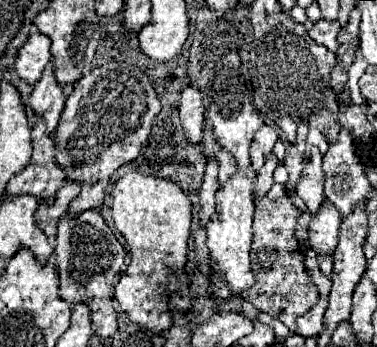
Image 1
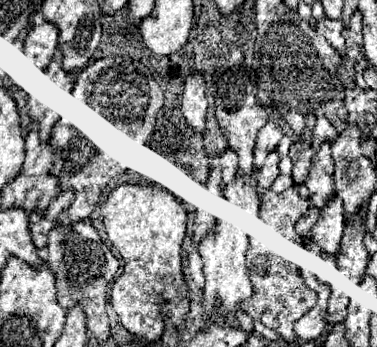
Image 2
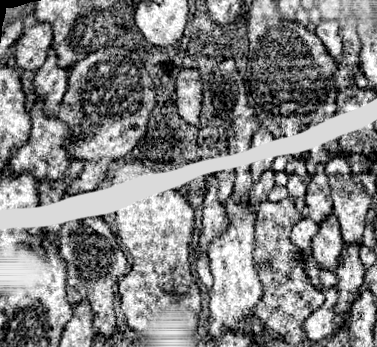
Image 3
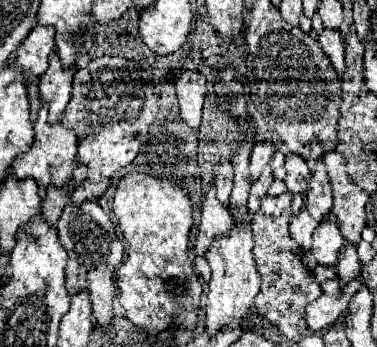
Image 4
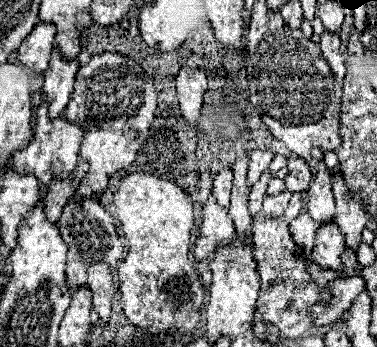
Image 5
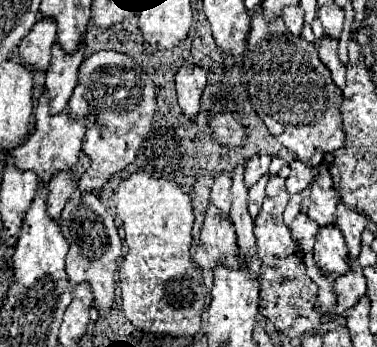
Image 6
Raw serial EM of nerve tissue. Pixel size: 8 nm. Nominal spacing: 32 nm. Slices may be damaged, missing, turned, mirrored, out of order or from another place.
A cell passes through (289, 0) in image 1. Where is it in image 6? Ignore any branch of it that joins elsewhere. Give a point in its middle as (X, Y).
(294, 17)

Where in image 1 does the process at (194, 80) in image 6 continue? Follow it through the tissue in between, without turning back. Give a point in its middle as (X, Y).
(192, 112)

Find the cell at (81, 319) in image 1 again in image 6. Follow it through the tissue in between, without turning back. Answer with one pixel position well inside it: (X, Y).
(76, 322)

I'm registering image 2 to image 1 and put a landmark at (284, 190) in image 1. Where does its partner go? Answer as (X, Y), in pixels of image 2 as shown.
(289, 182)

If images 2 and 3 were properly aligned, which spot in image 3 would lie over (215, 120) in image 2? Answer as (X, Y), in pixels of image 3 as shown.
(210, 119)

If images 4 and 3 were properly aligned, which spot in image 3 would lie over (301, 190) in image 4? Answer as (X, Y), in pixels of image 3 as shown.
(302, 195)

